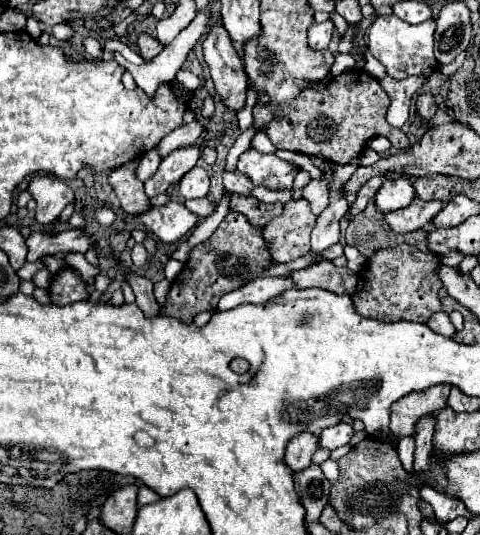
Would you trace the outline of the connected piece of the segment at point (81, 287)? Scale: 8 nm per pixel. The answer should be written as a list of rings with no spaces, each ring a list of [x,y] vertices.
[[[63,268],[51,278],[49,296],[51,296],[51,304],[65,306],[77,300],[87,300],[89,292],[81,274],[75,268]]]

